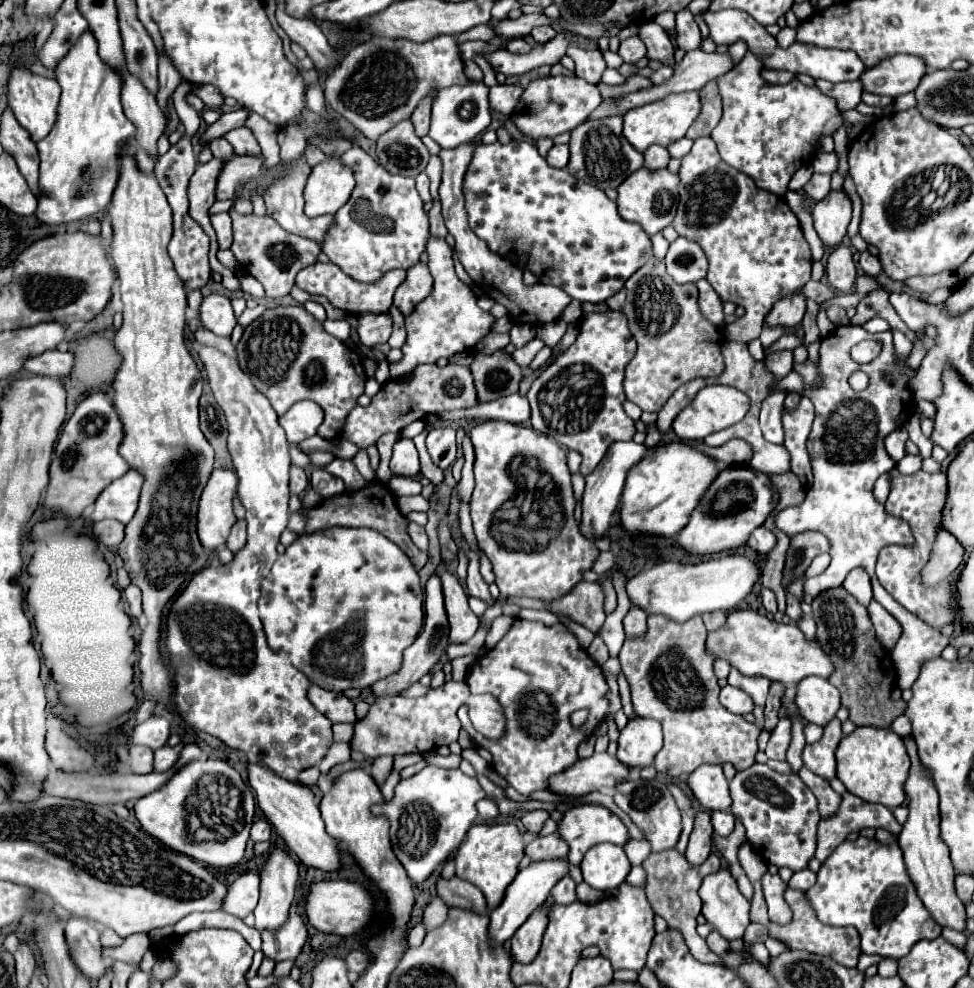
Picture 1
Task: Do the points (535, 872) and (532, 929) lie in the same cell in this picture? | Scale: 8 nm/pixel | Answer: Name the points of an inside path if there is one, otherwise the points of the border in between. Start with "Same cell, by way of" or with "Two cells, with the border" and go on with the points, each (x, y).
Two cells, with the border (511, 940), (514, 933), (526, 922), (526, 919), (550, 897)

